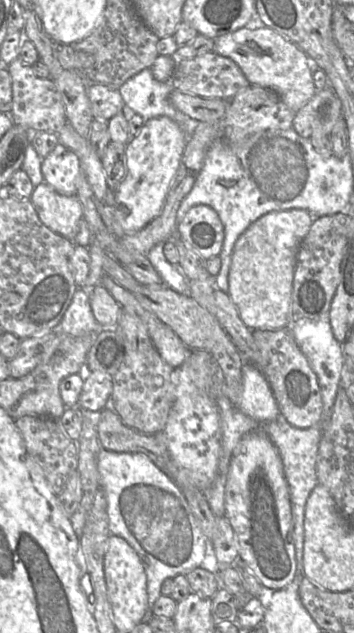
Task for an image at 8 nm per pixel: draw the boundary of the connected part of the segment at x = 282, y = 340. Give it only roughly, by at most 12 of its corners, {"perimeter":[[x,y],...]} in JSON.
{"perimeter":[[291,326],[253,330],[253,364],[280,416],[297,428],[321,418],[317,377]]}

